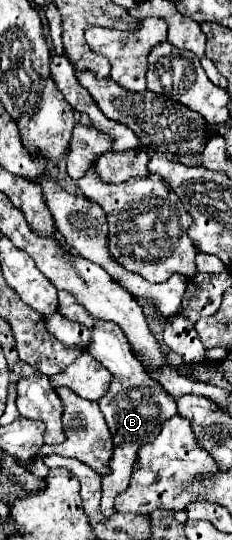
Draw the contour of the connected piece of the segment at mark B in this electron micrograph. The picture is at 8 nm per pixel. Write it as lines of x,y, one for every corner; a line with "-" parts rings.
64,291
58,293
58,305
60,305
58,311
66,319
88,327
88,331
90,331
88,353
112,373
112,383
108,387
108,393
98,401
104,417
106,417
106,423
110,427
112,439
114,439
114,455
110,459
112,473
108,477
104,477
102,501
100,501
100,511
104,517
108,517
110,513
114,513
116,495
122,493
130,483
130,477
132,477
132,471
136,465
136,453
142,449
142,445
152,441
152,437
156,437
156,433
160,433
164,421
168,421
170,417
176,415
176,403
168,393
164,393
164,389
160,389
160,385
156,385
156,381
152,381
146,367
134,357
122,329
116,323
94,319
86,309
82,309
76,303
76,299
70,293
64,293

